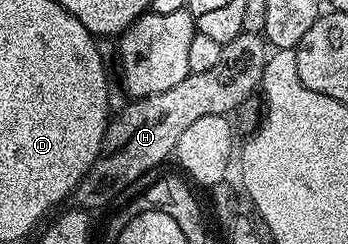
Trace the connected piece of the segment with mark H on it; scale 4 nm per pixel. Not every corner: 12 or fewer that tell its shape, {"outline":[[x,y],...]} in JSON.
{"outline":[[258,34],[170,92],[129,101],[74,198],[95,212],[173,157],[202,116],[261,89]]}

